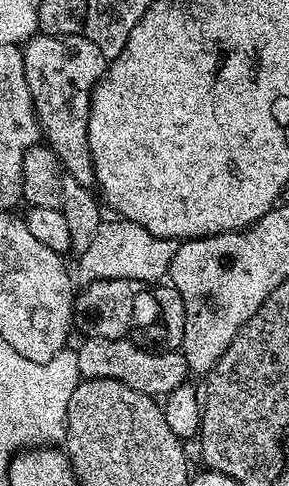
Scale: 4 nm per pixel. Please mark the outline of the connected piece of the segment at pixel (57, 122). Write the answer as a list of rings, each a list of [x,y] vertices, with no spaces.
[[[35,33],[26,40],[22,47],[24,73],[28,77],[28,93],[32,93],[32,105],[38,115],[38,125],[44,136],[45,146],[51,147],[62,163],[65,174],[76,177],[80,185],[93,188],[94,161],[90,157],[88,145],[88,117],[90,116],[90,93],[106,72],[108,61],[92,45],[85,34],[81,35],[44,35]]]

